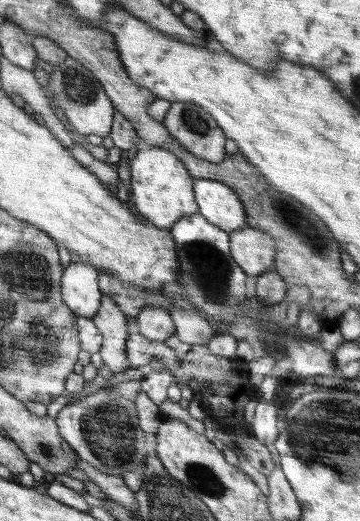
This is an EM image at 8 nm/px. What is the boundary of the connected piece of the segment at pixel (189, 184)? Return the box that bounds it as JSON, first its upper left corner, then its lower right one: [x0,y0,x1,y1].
[130,146,198,230]

